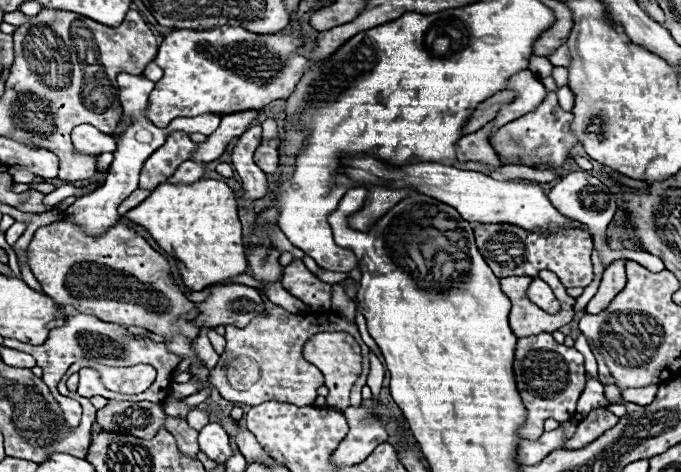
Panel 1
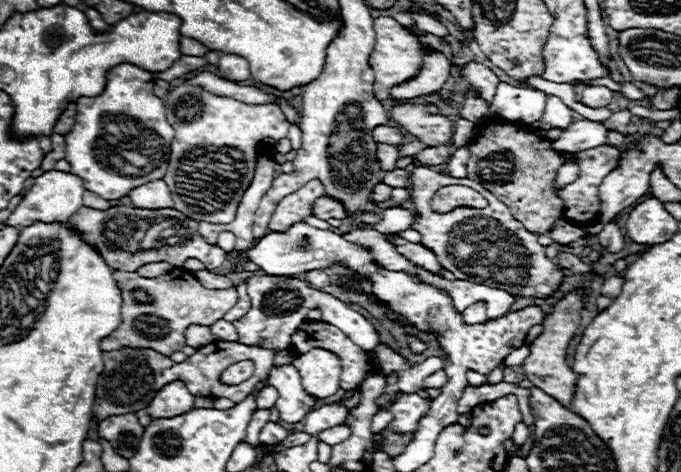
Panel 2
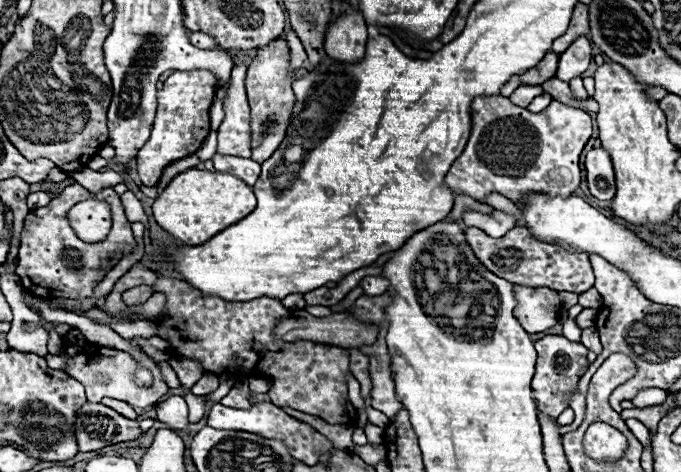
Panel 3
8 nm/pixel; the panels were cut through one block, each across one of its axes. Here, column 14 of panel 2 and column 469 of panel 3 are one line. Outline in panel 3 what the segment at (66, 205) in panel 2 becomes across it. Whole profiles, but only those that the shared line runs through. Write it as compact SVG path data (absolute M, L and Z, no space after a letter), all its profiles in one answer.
M464 210L462 220L464 220L466 228L470 228L470 226L480 228L486 234L490 234L492 238L500 238L508 230L518 226L518 220L514 216L500 212L500 210L492 210L490 214L482 214L482 212L476 212L476 210Z

